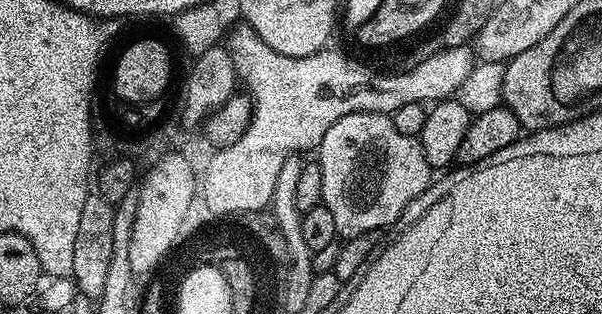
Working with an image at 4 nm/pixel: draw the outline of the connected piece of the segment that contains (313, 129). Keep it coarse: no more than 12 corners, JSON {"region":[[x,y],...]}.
{"region":[[241,20],[224,47],[248,86],[236,146],[270,184],[353,112],[453,97],[470,44],[407,72],[325,48],[274,50]]}

